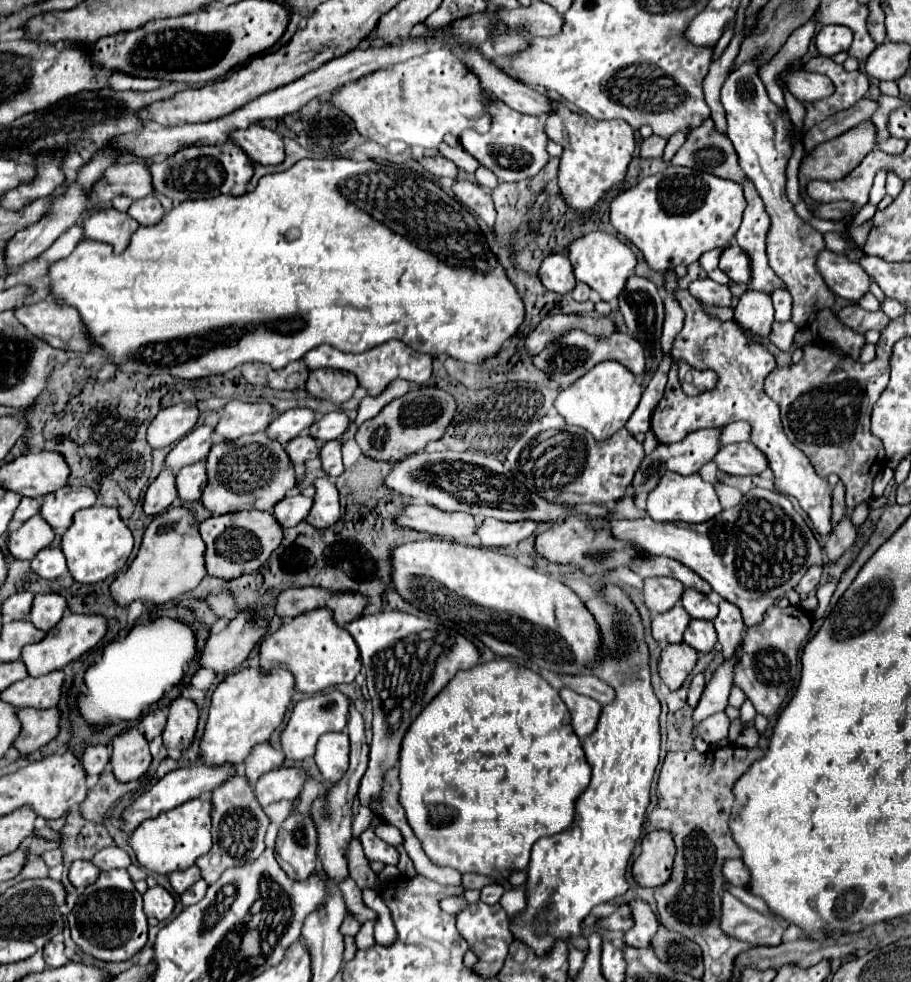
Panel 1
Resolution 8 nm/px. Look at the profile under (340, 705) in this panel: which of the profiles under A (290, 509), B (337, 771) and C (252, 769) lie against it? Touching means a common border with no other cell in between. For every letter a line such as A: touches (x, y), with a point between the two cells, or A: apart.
A: apart
B: touches (326, 733)
C: touches (281, 752)

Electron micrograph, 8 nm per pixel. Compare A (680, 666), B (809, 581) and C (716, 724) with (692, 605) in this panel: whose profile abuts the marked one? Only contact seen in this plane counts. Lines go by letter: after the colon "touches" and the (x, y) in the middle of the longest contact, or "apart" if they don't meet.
A: apart
B: apart
C: apart

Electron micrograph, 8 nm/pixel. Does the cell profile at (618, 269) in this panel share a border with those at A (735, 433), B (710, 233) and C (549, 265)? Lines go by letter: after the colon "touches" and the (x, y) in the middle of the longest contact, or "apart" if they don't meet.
A: apart
B: touches (617, 234)
C: touches (573, 268)

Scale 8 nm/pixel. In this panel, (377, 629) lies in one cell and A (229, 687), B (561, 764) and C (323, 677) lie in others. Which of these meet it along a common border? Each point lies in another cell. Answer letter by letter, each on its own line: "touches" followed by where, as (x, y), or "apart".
A: apart
B: touches (427, 704)
C: touches (356, 644)

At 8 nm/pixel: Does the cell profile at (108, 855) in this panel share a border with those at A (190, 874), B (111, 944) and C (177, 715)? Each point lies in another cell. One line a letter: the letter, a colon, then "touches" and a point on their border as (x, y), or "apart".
A: apart
B: touches (113, 868)
C: apart

